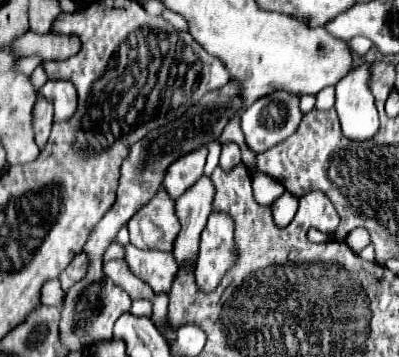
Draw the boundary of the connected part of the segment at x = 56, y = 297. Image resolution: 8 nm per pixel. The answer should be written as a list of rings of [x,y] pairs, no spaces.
[[[52,279],[52,281],[46,281],[40,289],[42,293],[42,303],[44,305],[62,305],[62,297],[64,297],[64,291],[60,289],[58,285],[58,279]]]

